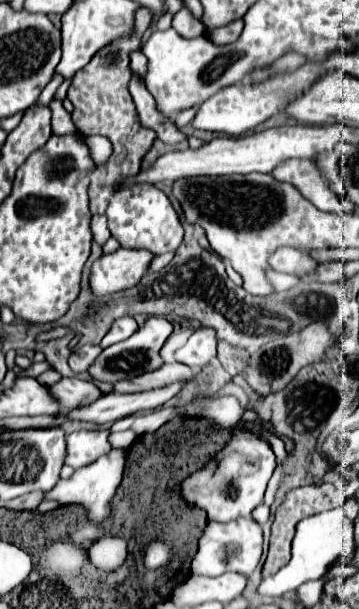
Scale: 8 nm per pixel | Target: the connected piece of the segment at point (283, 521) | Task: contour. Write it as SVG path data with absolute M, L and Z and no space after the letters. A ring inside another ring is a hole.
M322 483L322 485L304 485L304 487L296 487L296 489L290 489L282 501L282 505L276 509L276 517L274 517L274 523L272 523L272 535L270 535L270 547L268 547L268 557L266 557L266 563L262 567L262 577L268 577L268 575L274 575L280 567L284 567L292 553L290 553L290 545L292 545L292 537L294 537L294 529L296 529L296 523L306 519L306 517L312 517L324 509L332 509L334 507L334 499L336 499L338 491L332 483Z

